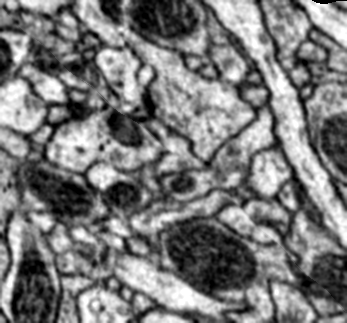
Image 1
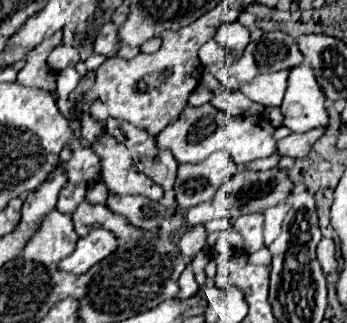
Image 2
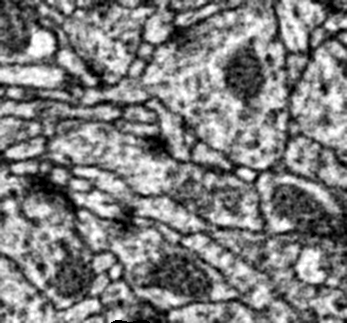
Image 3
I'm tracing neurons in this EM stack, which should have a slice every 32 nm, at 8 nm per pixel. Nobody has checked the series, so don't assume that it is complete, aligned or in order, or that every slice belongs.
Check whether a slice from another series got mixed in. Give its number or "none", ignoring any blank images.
3

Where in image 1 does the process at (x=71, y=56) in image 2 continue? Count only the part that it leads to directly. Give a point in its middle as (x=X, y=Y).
(x=309, y=52)

